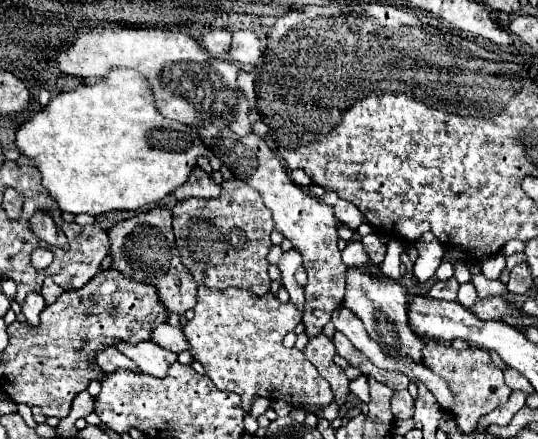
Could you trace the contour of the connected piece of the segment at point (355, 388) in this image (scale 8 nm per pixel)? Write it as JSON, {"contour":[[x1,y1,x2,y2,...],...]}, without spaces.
{"contour":[[364,374,350,382,350,392,352,392,354,396,358,396,358,400,360,400,360,402,368,404,368,400,370,400,370,396,368,396,368,380,366,380,366,376,364,376]]}

